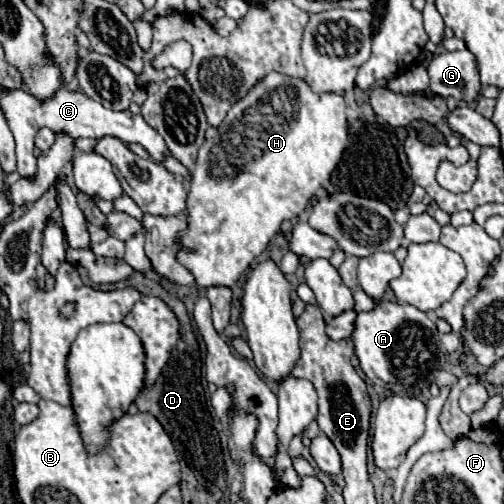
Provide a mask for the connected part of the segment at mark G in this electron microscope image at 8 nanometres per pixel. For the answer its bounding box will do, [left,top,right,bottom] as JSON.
[428,50,480,104]

